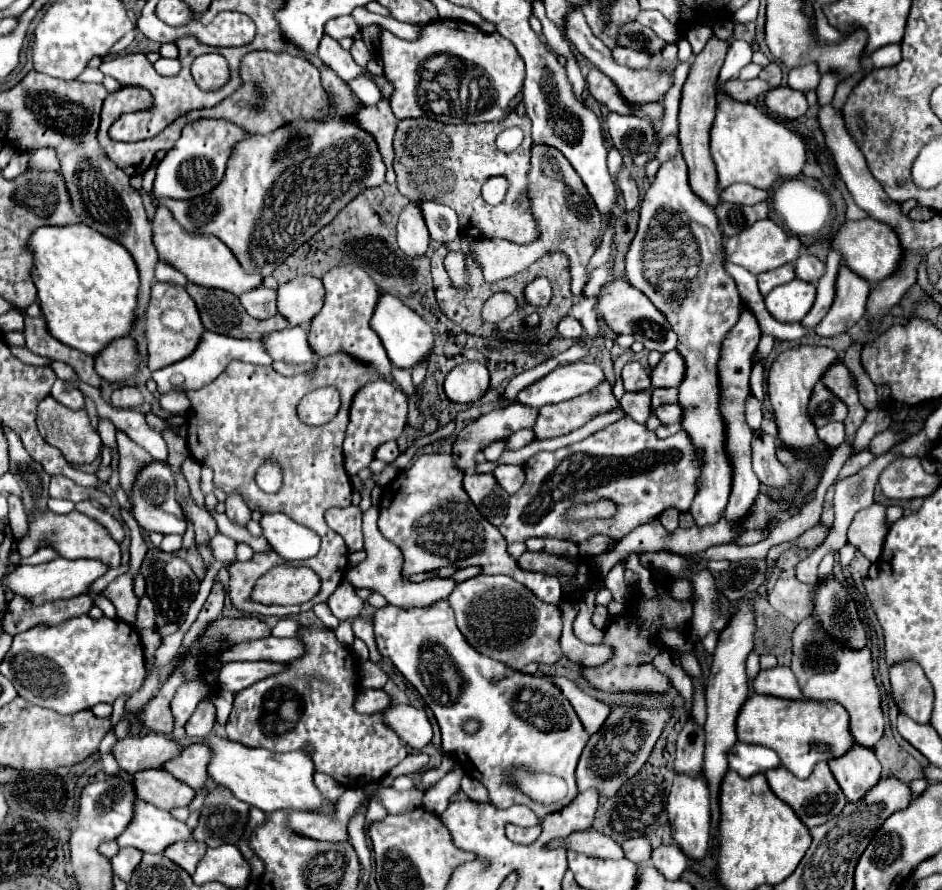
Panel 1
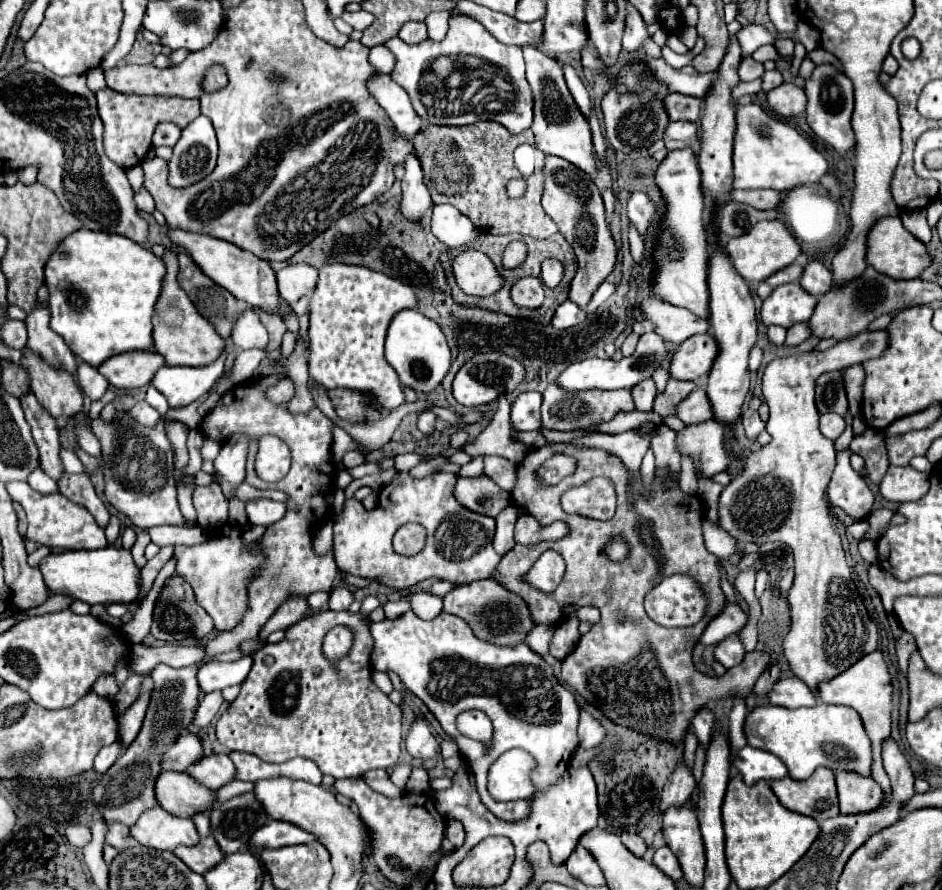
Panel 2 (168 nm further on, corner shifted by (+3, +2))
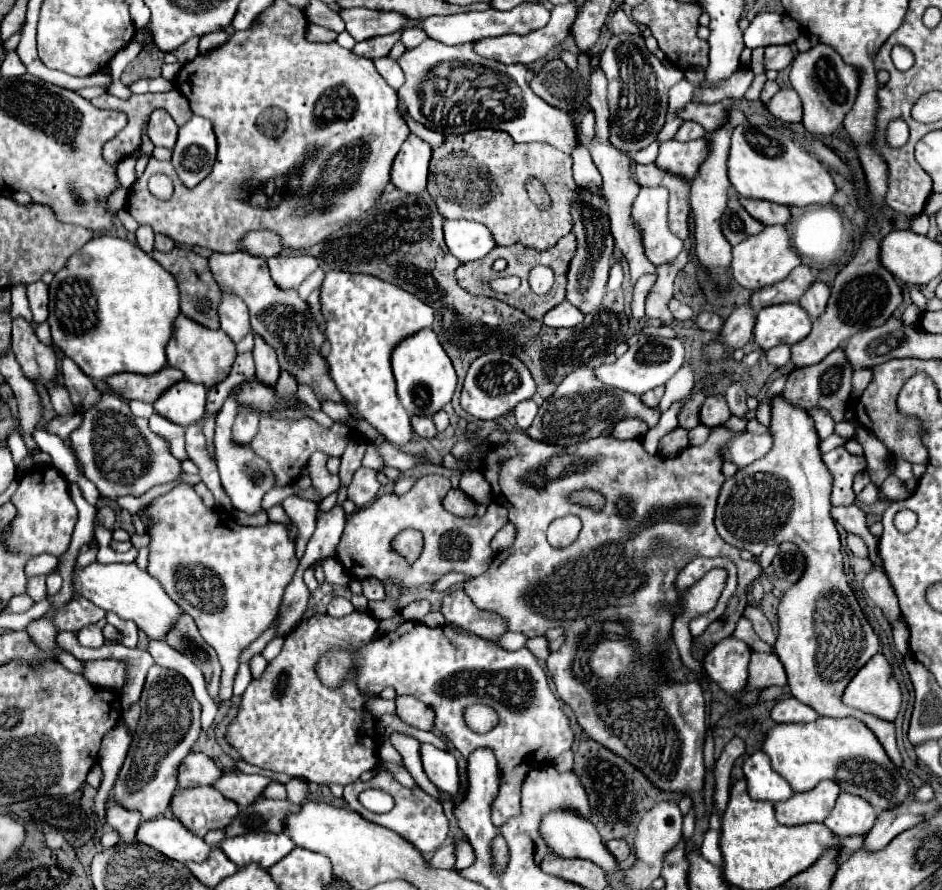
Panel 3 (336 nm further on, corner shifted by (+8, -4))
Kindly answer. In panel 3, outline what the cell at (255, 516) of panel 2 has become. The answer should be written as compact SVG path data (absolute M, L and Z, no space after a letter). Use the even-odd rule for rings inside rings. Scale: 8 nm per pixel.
M233 395L227 397L223 409L217 415L217 423L215 423L215 457L217 457L217 469L221 475L221 483L225 493L231 497L233 507L247 513L247 515L255 515L259 511L263 511L261 507L261 499L263 495L273 487L273 473L269 469L269 465L259 459L251 447L241 447L235 445L231 441L231 425L233 425L233 413L237 413L237 401L233 399Z

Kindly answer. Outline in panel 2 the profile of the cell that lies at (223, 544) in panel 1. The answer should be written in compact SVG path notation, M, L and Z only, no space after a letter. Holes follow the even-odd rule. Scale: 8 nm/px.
M152 527L148 529L152 541L160 547L164 545L196 545L198 541L206 541L206 531L202 527Z

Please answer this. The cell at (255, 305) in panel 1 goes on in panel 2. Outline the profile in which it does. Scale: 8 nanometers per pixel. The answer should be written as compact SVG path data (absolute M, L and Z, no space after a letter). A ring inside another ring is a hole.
M260 313L260 321L264 323L264 327L268 329L268 335L270 335L270 341L266 345L266 353L274 351L274 349L280 349L280 343L282 343L282 335L286 333L286 325L280 317L270 317L268 313Z

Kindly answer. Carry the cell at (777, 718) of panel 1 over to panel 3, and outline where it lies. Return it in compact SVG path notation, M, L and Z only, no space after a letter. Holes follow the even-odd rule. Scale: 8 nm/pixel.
M817 717L817 721L813 721L813 723L775 723L763 735L761 751L765 755L769 755L769 761L773 763L773 769L779 775L783 775L783 779L793 787L795 793L797 791L809 791L819 781L831 779L831 781L837 781L837 785L843 791L867 799L877 811L891 809L891 807L907 801L907 797L909 797L909 783L901 775L901 771L885 755L885 751L881 749L881 743L869 731L869 727L855 717L843 717L843 719Z

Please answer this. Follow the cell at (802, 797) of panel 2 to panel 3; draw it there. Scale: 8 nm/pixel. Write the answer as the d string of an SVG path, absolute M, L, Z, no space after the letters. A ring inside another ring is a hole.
M821 781L813 791L793 793L785 803L775 803L775 817L783 825L823 823L833 809L841 789L833 781Z

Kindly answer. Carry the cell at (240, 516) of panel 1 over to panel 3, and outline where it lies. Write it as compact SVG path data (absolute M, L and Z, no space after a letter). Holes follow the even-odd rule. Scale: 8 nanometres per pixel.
M239 413L233 425L233 441L241 445L249 445L257 433L259 417L255 413Z

